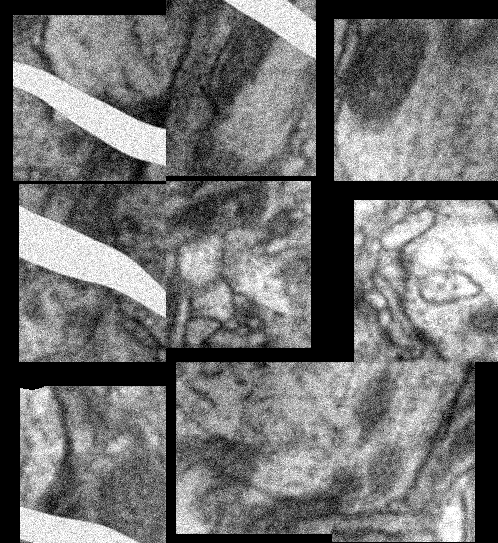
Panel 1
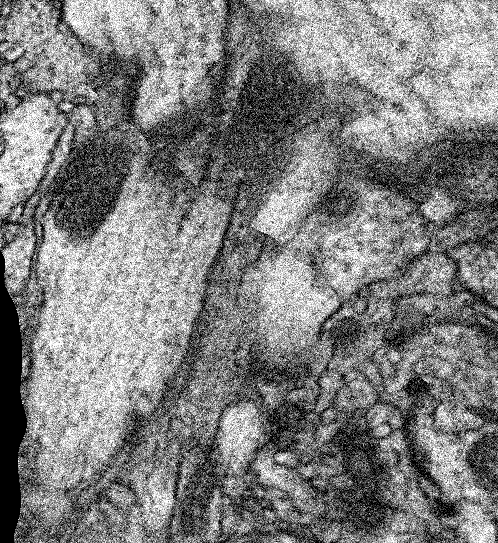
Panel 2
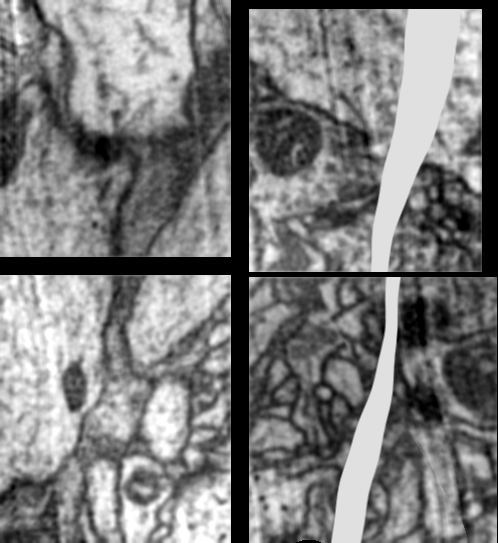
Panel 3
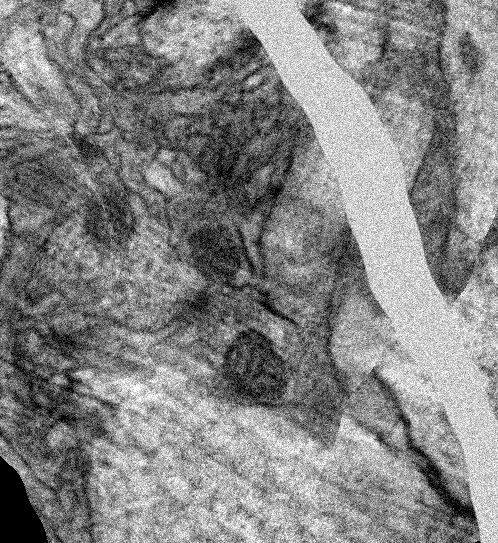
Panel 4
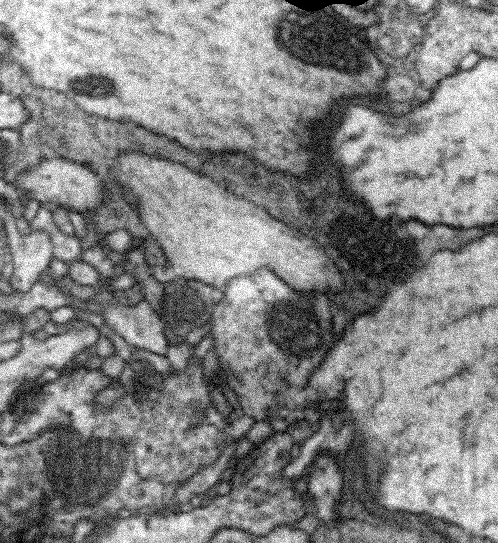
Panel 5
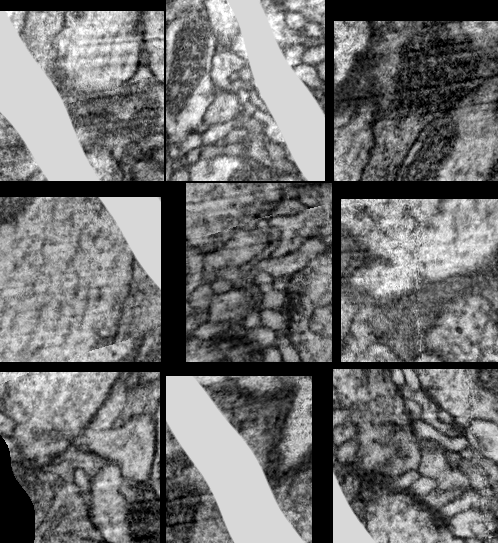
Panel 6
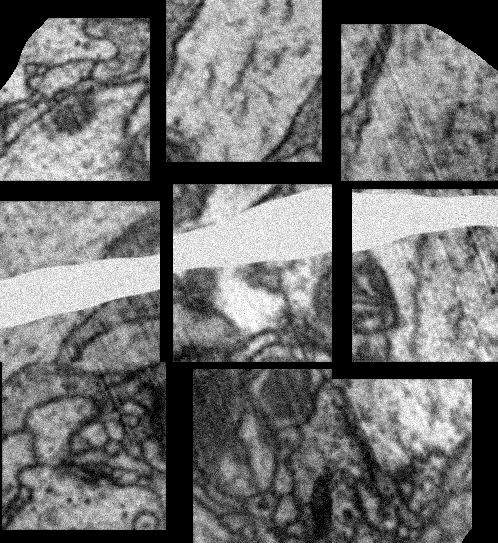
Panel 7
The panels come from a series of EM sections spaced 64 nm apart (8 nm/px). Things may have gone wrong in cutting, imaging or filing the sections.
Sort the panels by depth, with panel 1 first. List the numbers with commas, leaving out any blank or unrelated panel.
1, 6, 2, 5, 3, 4, 7

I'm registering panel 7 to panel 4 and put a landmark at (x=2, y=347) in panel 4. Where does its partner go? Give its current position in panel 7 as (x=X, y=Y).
(x=440, y=524)

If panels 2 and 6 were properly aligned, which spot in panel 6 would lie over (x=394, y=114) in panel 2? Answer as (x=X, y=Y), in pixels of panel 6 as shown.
(x=384, y=269)

